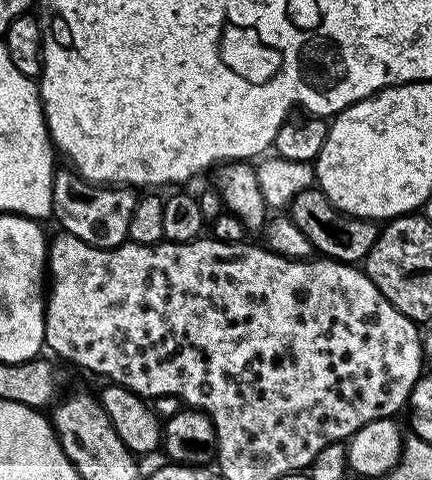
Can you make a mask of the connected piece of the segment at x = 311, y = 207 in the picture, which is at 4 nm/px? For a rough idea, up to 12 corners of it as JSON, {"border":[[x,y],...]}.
{"border":[[299,192],[287,217],[318,255],[364,263],[379,226]]}

